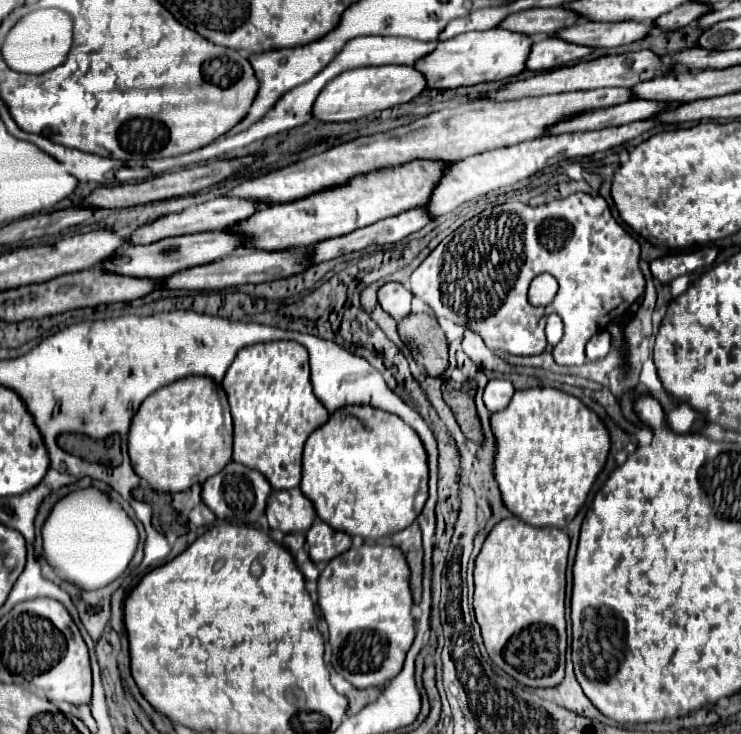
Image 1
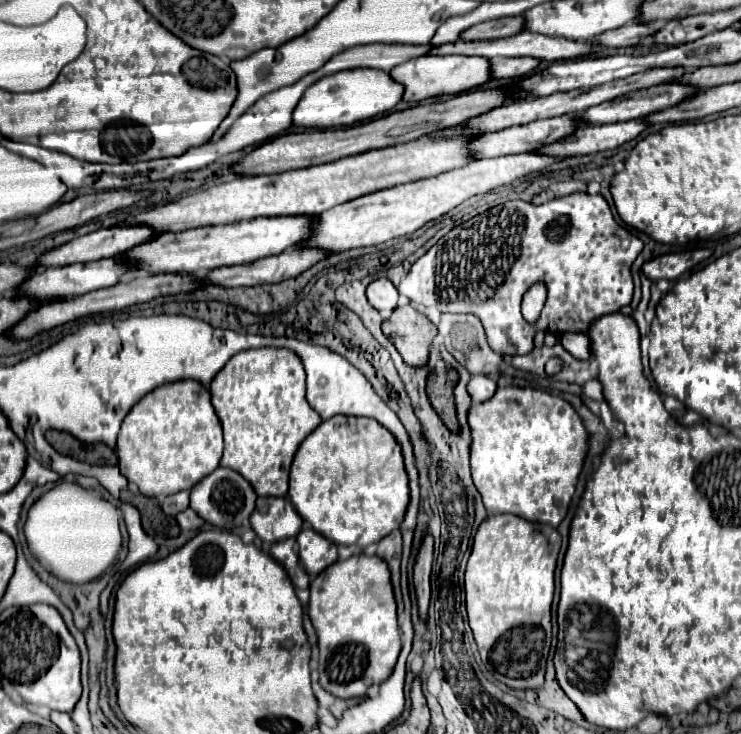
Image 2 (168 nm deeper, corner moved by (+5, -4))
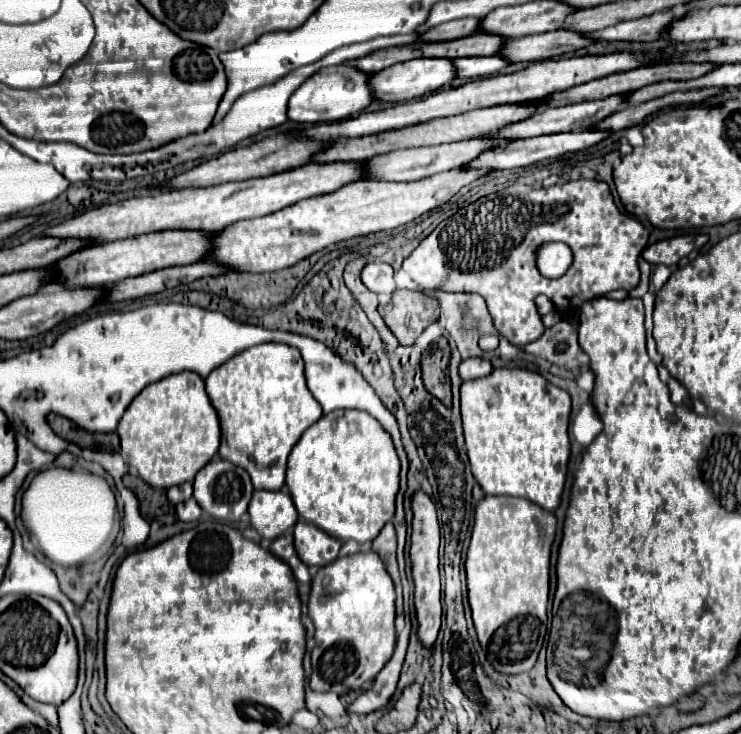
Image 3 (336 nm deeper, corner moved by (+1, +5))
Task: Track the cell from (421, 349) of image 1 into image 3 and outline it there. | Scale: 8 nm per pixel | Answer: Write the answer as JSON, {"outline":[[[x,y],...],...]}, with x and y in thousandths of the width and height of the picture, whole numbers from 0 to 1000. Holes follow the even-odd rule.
{"outline":[[[533,396],[525,416],[514,418],[511,426],[538,467],[549,473],[592,435],[592,416],[563,396]]]}

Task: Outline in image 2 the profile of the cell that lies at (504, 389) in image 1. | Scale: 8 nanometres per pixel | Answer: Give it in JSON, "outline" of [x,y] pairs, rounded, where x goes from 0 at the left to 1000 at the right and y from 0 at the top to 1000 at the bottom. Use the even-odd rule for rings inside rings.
{"outline":[[[652,510],[636,512],[636,518],[630,520],[630,534],[638,548],[660,545],[660,540],[665,540],[665,531],[671,531],[671,523],[660,512],[652,512]]]}

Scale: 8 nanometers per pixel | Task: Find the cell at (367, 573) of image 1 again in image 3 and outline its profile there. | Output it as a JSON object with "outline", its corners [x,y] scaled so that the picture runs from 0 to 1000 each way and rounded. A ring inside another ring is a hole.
{"outline":[[[506,751],[476,753],[468,759],[457,759],[449,767],[430,772],[422,786],[420,813],[417,813],[417,841],[425,851],[425,881],[420,887],[422,920],[420,939],[422,941],[452,941],[463,947],[468,941],[490,936],[490,931],[506,925],[506,920],[520,909],[533,887],[533,800]]]}

